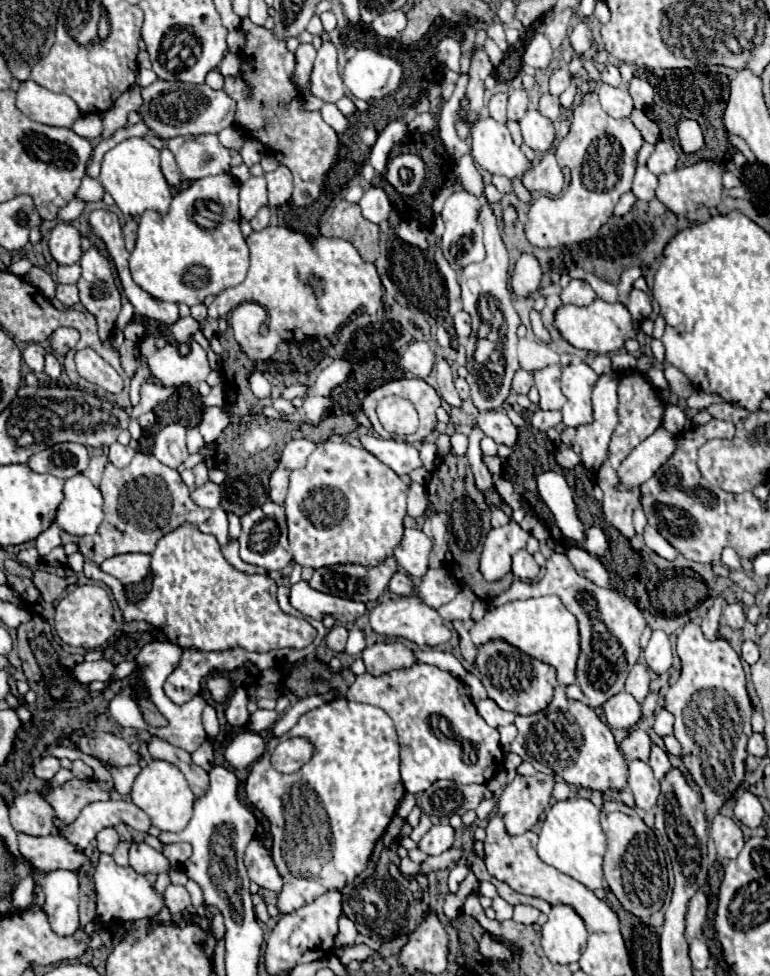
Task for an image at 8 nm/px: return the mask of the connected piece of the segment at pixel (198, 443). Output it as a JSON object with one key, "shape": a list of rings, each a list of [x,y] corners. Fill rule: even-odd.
{"shape":[[[188,428],[188,450],[190,452],[198,452],[206,446],[202,434],[198,432],[198,428]]]}

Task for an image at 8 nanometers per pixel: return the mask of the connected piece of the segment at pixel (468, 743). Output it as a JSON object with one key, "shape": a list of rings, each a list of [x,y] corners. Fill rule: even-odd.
{"shape":[[[420,662],[408,670],[394,670],[380,678],[374,678],[370,674],[356,676],[356,682],[348,688],[346,698],[352,702],[378,706],[394,720],[400,738],[400,758],[402,758],[400,774],[402,774],[404,788],[410,794],[424,792],[428,786],[432,786],[436,780],[442,778],[454,780],[458,784],[486,784],[504,760],[504,752],[500,748],[496,728],[490,728],[484,722],[484,718],[476,712],[476,706],[472,704],[466,686],[436,666],[428,666]]]}

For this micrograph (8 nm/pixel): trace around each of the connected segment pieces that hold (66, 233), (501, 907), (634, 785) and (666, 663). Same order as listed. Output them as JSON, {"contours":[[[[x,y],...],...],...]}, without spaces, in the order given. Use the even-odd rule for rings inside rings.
{"contours":[[[[60,222],[50,236],[50,252],[58,264],[76,264],[82,256],[80,232],[66,222]]],[[[500,896],[492,898],[492,908],[494,908],[498,920],[510,920],[512,918],[512,906],[504,898],[500,898]]],[[[634,760],[630,762],[630,772],[628,772],[628,788],[634,796],[636,808],[650,812],[656,808],[658,796],[660,796],[660,782],[654,778],[652,768],[642,762],[642,760]]],[[[654,630],[652,638],[648,642],[648,646],[644,648],[644,656],[646,656],[646,664],[662,674],[672,666],[672,648],[670,648],[670,638],[664,630]]]]}

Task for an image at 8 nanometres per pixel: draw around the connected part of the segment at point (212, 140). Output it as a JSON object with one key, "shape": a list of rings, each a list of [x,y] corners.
{"shape":[[[216,134],[176,136],[166,140],[166,144],[176,156],[182,180],[214,176],[230,166],[230,152],[220,144]]]}

